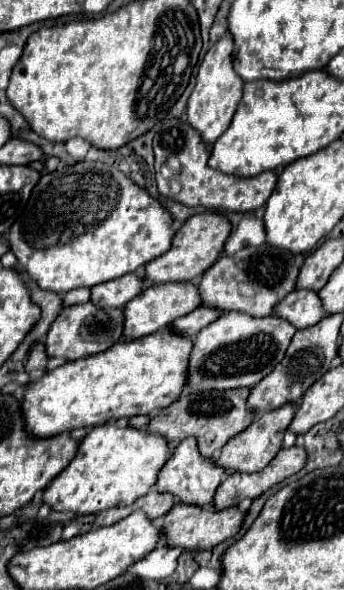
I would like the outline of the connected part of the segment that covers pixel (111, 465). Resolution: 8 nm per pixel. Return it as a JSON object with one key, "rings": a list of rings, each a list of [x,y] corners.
{"rings":[[[103,424],[89,430],[89,434],[81,440],[79,450],[71,464],[45,488],[45,504],[49,504],[55,512],[75,512],[77,516],[83,514],[99,514],[107,508],[115,506],[127,506],[133,504],[137,498],[145,496],[157,482],[159,470],[165,466],[167,458],[171,456],[169,442],[153,432],[137,430],[131,426],[117,426],[117,424]]]}

